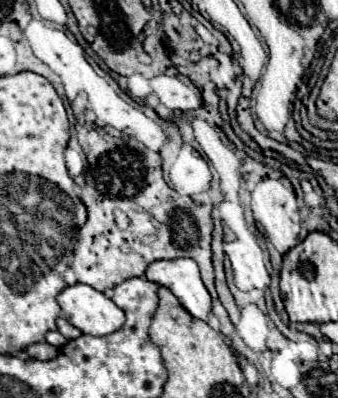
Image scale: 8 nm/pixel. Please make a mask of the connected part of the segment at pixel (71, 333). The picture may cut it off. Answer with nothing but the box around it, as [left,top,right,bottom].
[56,319,82,339]

